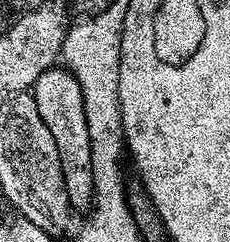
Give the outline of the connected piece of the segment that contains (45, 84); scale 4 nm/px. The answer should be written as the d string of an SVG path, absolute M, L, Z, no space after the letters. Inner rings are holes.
M55 67L44 71L44 75L36 79L32 92L36 99L36 111L40 111L40 119L44 119L44 127L48 127L48 131L52 131L52 139L56 139L64 191L68 191L71 210L89 210L94 200L92 143L88 143L88 119L84 119L84 95L80 91L80 83L69 69Z

